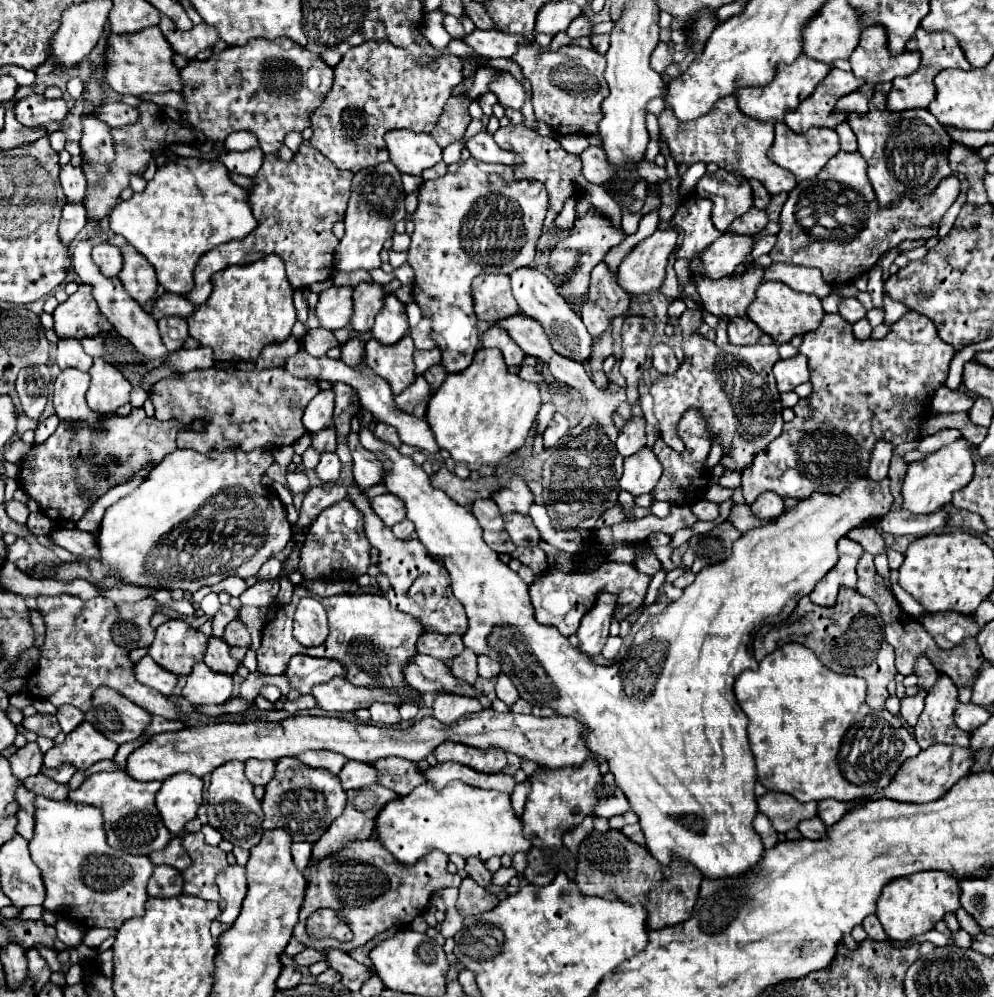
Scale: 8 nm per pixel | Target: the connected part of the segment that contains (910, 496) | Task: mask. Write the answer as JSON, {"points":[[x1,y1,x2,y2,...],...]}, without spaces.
{"points":[[964,438,956,440,954,444,948,444,942,450,928,454,924,462,910,464,900,492,902,508,910,514,932,514,940,510,944,504,948,504,952,500,952,494,956,490,962,490,972,480,972,474,972,446]]}

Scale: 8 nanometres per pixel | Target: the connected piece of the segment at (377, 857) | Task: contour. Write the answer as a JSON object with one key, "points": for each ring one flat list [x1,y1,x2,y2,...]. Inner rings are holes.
{"points":[[374,836,362,842,350,842,344,848,320,858,316,866,312,866,308,876,306,900,304,908,300,910,300,920,294,928,294,938,310,948,336,948,342,952,350,952,358,946,364,946,376,934,392,926,410,926,412,920,426,910,430,898,438,890,446,886,460,886,462,878,458,874,450,874,446,866,448,854,440,850,432,850,414,866,402,866],[320,908,336,910,340,920,346,922,354,932,354,940,346,944,338,940,312,940,306,934,304,926,308,916]]}

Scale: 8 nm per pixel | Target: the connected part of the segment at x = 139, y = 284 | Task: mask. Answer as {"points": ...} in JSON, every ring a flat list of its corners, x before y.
{"points":[[130,244,122,246,122,254,124,254,124,266,122,266,122,272,118,274,118,278,124,284,126,292,136,302,144,304,154,296,154,292,158,288,154,266,144,256,140,256]]}

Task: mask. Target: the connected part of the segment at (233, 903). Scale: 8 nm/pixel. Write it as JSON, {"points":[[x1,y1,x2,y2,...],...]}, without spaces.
{"points":[[238,864,228,866,226,870,222,870,216,876,216,884,220,888,220,896,226,902,226,908,222,910,222,914,218,916,220,922,224,924,232,924,242,908,242,900,246,896,246,874,244,868]]}

